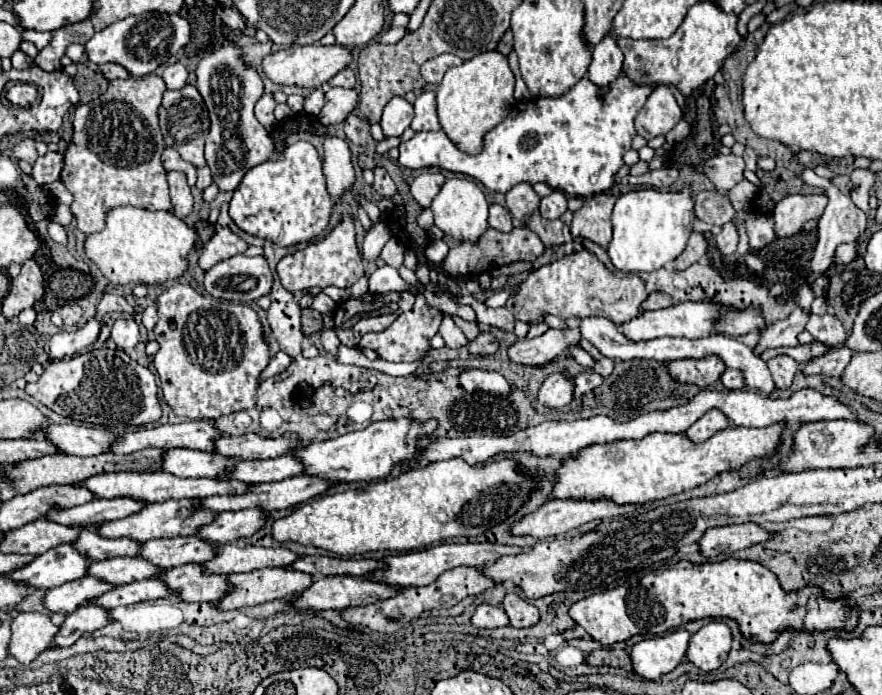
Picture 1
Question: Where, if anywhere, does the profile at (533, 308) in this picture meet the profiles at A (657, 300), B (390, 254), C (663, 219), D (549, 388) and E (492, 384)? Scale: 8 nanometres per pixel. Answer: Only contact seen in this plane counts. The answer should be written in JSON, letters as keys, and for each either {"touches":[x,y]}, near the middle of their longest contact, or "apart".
{"A":{"touches":[643,302]},"B":"apart","C":{"touches":[628,273]},"D":"apart","E":"apart"}

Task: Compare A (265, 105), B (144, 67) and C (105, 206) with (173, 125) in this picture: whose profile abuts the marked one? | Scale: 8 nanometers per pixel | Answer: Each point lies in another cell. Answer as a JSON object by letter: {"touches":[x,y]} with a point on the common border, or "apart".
{"A":"apart","B":"apart","C":{"touches":[158,118]}}

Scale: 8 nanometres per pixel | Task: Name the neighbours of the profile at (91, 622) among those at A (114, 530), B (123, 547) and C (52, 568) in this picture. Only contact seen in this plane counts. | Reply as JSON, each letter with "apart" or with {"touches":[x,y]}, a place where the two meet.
{"A":"apart","B":"apart","C":"apart"}

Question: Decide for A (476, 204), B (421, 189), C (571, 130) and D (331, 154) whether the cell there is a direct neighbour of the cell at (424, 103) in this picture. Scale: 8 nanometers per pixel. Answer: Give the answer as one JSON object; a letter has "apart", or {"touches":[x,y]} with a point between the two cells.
{"A":"apart","B":"apart","C":{"touches":[428,130]},"D":"apart"}

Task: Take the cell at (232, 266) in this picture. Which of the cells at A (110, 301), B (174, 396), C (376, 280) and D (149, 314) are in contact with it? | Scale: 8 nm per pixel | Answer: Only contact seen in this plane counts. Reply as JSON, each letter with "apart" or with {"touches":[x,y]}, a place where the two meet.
{"A":"apart","B":{"touches":[227,300]},"C":"apart","D":"apart"}

